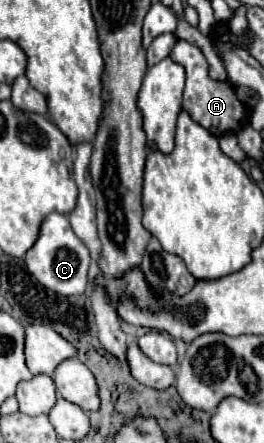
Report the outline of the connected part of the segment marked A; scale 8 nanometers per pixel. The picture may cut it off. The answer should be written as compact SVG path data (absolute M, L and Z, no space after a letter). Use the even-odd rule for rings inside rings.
M178 40L170 58L186 68L186 88L184 88L184 104L182 108L192 116L194 122L208 128L216 138L226 134L238 134L248 124L248 110L244 102L238 100L234 88L228 82L210 78L210 66L202 54L202 50L186 40Z

